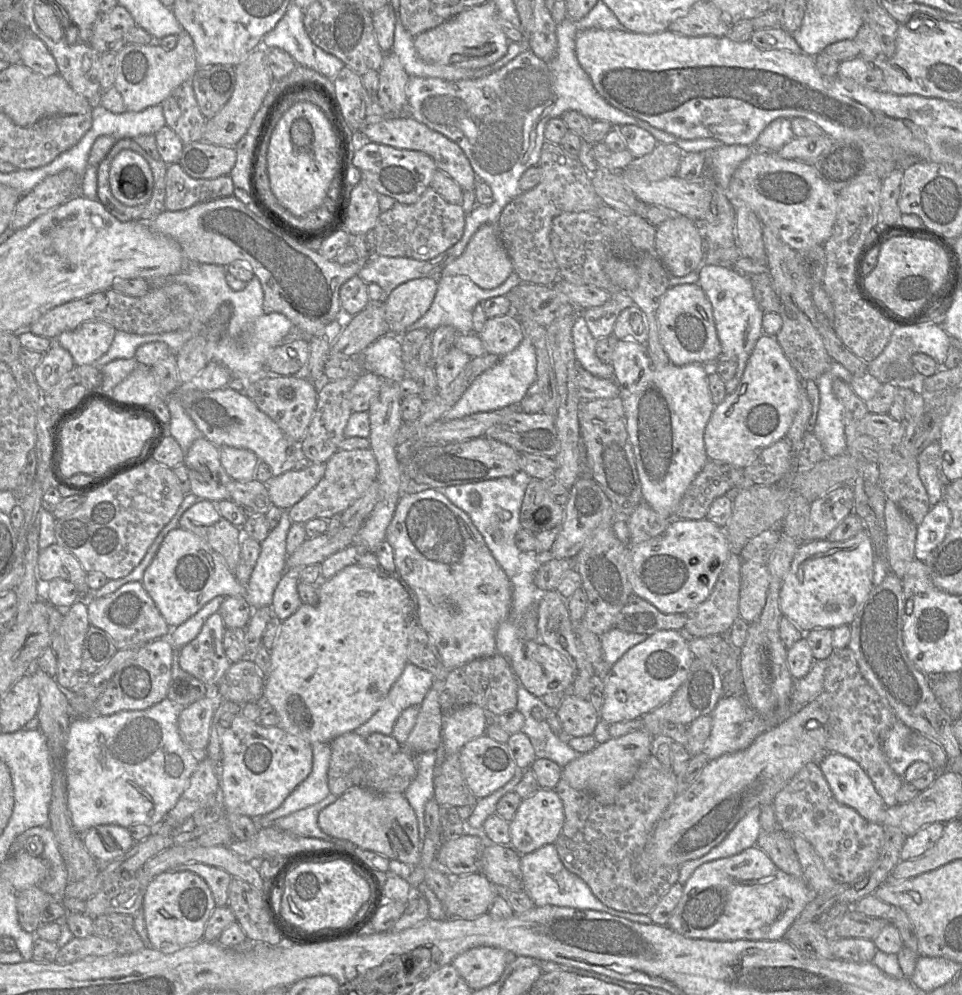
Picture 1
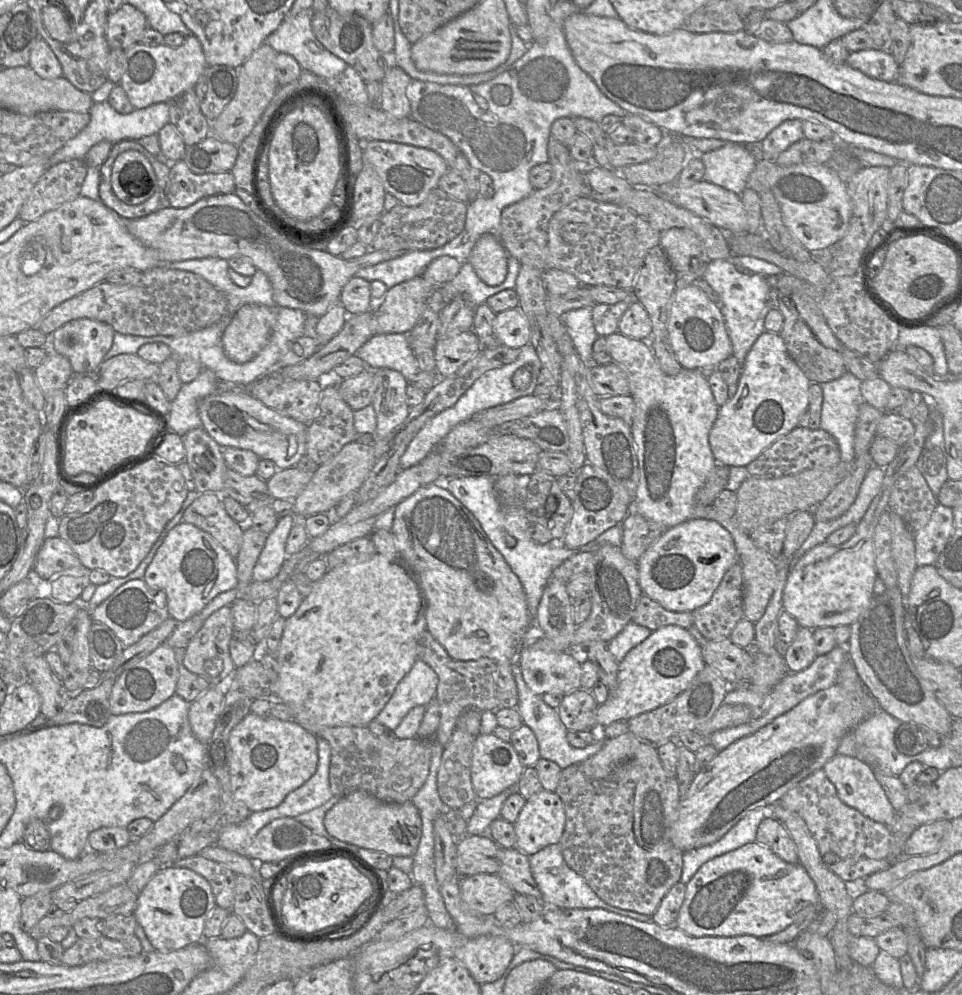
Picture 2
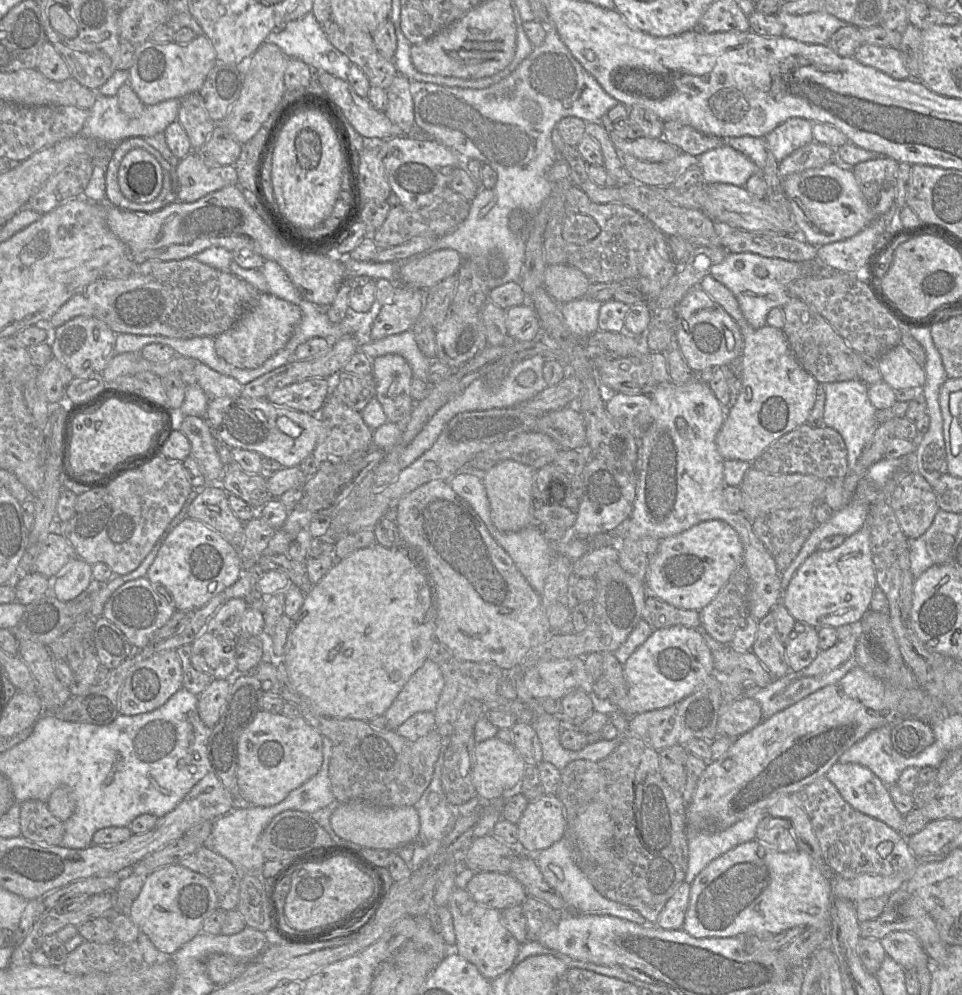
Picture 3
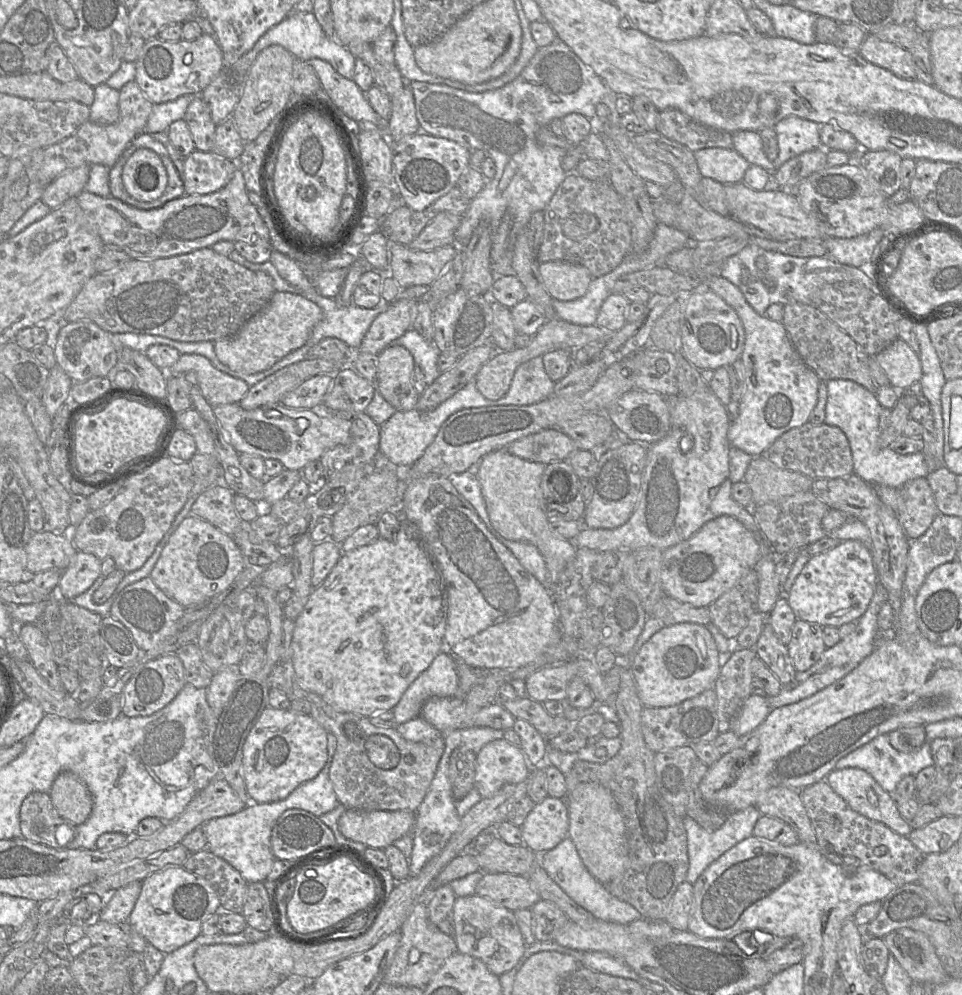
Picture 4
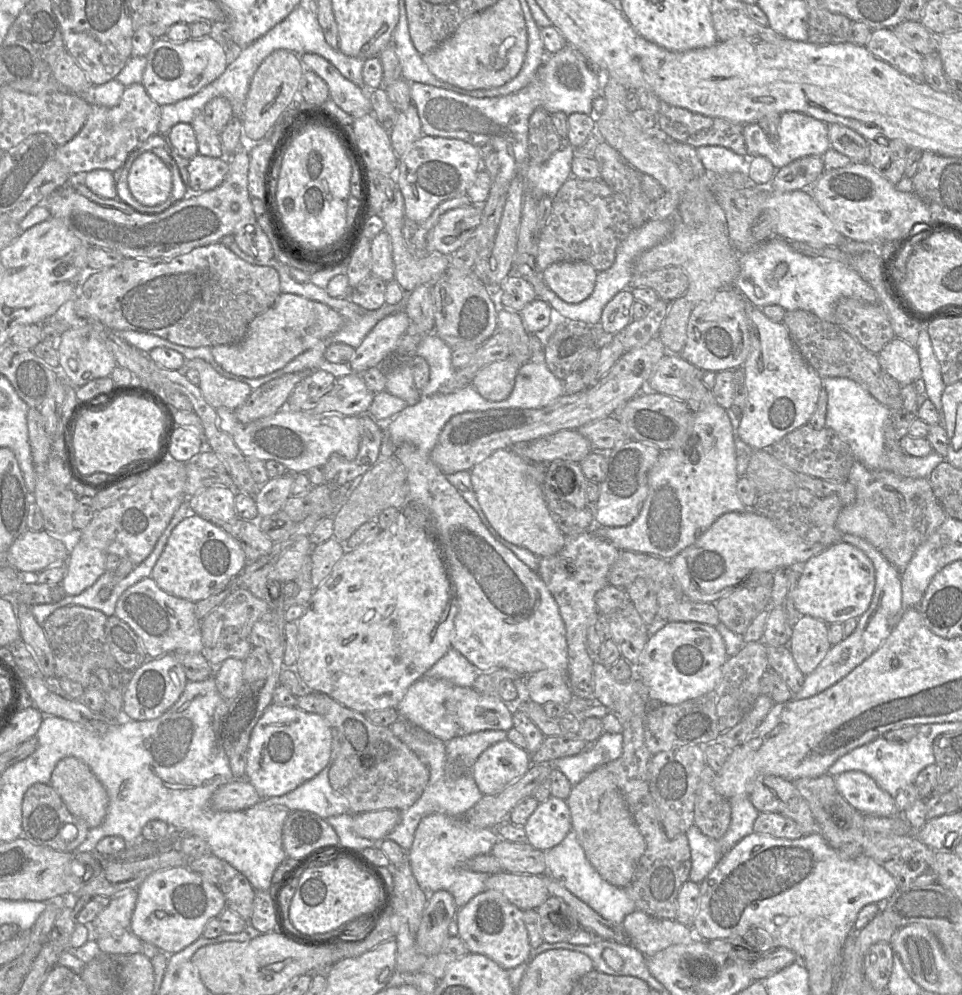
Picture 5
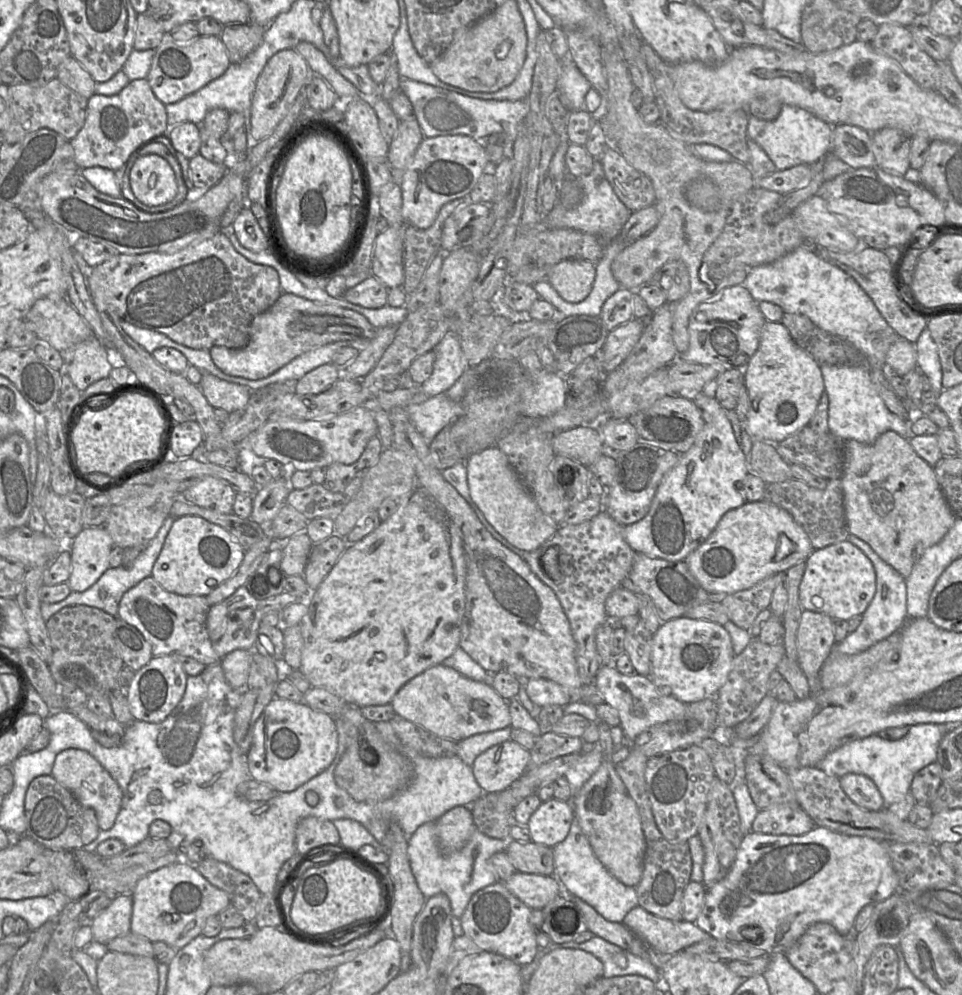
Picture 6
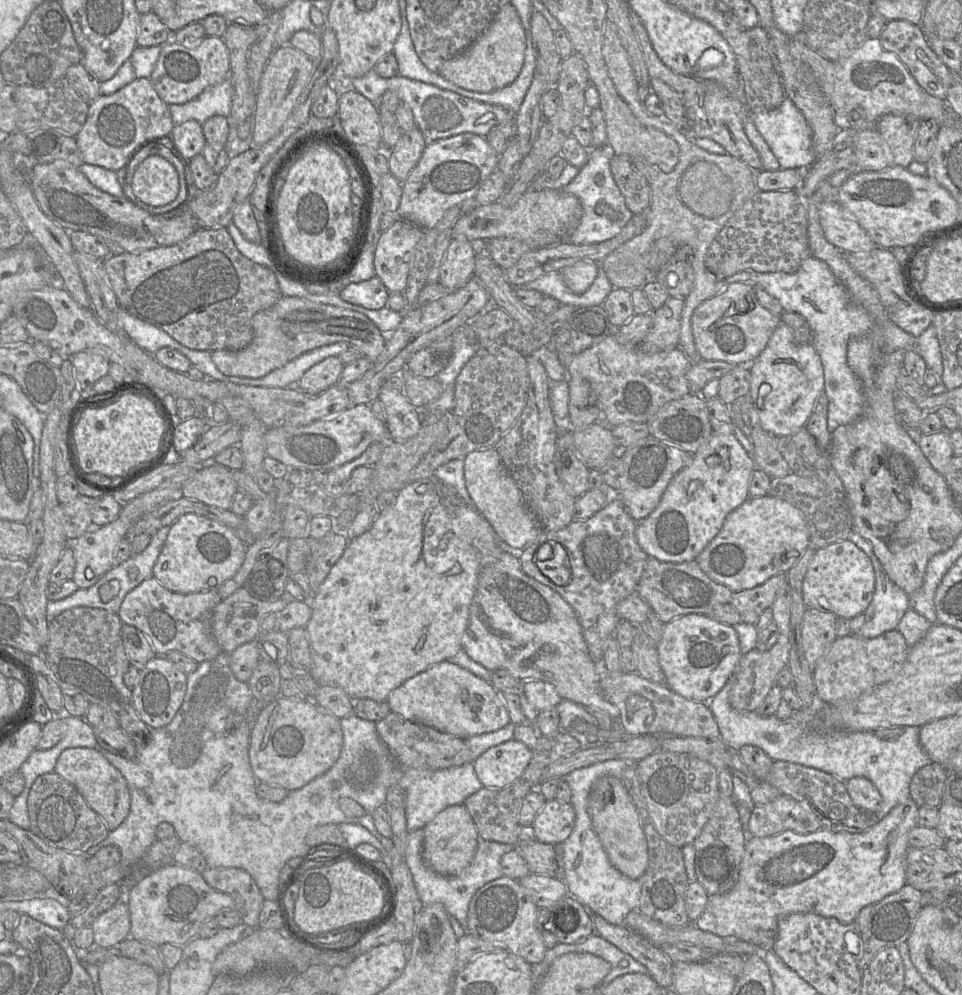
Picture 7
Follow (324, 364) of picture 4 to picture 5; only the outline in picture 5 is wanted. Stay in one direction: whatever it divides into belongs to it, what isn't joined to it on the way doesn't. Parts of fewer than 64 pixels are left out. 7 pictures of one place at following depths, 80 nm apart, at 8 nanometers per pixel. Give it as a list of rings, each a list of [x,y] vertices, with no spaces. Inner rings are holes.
[[[308,373],[284,374],[252,390],[247,400],[234,410],[236,418],[246,424],[275,414],[286,406],[289,395]]]

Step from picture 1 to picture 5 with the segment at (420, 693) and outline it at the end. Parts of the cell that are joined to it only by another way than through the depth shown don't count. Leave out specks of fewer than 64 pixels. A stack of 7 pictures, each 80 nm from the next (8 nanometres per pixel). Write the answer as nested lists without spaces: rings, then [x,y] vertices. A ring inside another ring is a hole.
[[[450,648],[425,676],[447,680],[460,687],[472,687],[479,674],[480,671],[460,652]]]

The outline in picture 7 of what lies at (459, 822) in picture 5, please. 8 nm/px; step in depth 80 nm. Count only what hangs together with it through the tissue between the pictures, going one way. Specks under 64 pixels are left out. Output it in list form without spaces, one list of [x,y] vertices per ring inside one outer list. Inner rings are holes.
[[[424,830],[409,832],[406,848],[406,863],[411,871],[413,881],[423,904],[442,903],[449,915],[454,916],[467,932],[469,904],[475,893],[485,884],[503,876],[502,856],[515,846],[495,841],[487,841],[479,836],[478,846],[472,862],[458,875],[446,876],[433,871],[423,860]]]

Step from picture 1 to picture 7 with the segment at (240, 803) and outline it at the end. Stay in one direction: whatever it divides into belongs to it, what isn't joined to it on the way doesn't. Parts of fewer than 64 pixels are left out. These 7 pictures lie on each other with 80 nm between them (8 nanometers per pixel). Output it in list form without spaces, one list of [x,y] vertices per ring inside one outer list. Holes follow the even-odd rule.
[[[279,696],[264,706],[252,728],[249,759],[258,782],[295,791],[327,772],[338,760],[343,748],[343,731],[334,715],[323,711],[313,701],[294,700]]]

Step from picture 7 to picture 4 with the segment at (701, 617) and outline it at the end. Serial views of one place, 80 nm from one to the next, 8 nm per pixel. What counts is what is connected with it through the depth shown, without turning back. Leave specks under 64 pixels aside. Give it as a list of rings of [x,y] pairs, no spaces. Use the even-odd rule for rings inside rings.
[[[683,622],[665,626],[653,634],[635,655],[629,657],[628,667],[633,675],[643,707],[669,707],[714,688],[725,657],[726,655],[719,653],[713,636],[704,625]]]

